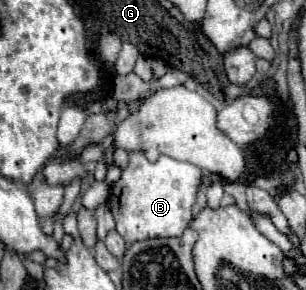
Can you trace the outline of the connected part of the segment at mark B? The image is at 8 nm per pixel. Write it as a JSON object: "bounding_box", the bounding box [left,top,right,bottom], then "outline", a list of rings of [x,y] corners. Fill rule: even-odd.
{"bounding_box":[108,151,202,245],"outline":[[[130,151],[128,157],[130,161],[122,169],[122,177],[112,185],[108,199],[116,219],[116,231],[128,245],[154,237],[180,237],[192,221],[192,205],[202,185],[202,169],[168,155],[160,155],[158,161],[152,163],[146,159],[144,151]]]}

